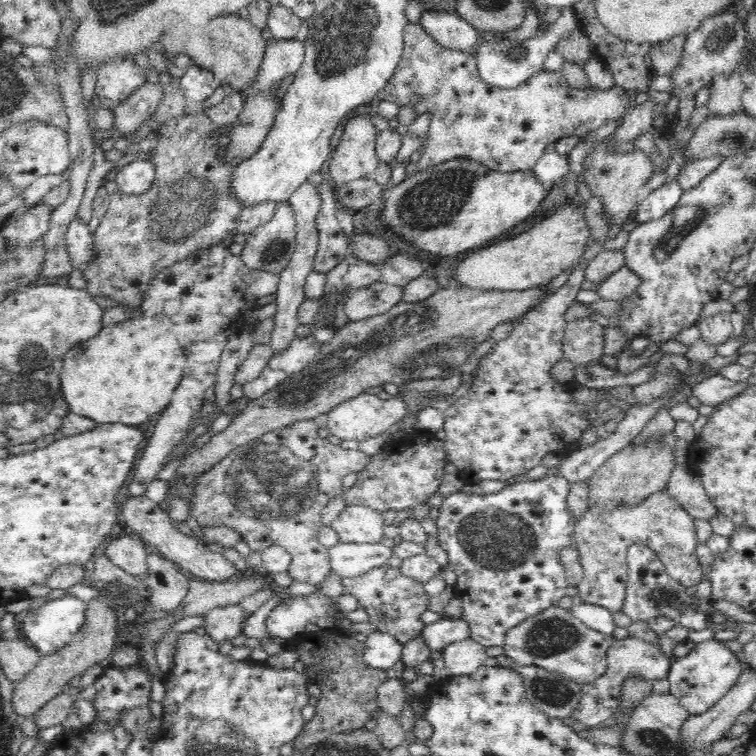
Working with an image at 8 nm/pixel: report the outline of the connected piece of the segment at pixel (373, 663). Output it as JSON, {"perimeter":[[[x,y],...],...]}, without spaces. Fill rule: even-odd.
{"perimeter":[[[377,630],[367,635],[363,657],[371,669],[384,671],[401,660],[402,652],[403,644],[396,637]]]}

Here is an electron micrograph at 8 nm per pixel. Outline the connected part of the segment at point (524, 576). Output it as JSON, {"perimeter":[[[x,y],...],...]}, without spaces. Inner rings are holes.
{"perimeter":[[[547,474],[537,480],[509,482],[503,489],[492,494],[468,495],[458,491],[444,498],[436,519],[438,527],[437,539],[442,549],[448,553],[448,567],[457,575],[457,582],[454,586],[456,586],[456,592],[460,594],[459,598],[462,599],[463,612],[461,619],[469,624],[470,639],[483,644],[485,647],[504,647],[507,632],[511,628],[514,628],[517,624],[531,616],[539,615],[540,612],[545,611],[551,606],[558,605],[558,602],[567,595],[569,584],[566,580],[564,565],[560,562],[560,554],[564,548],[570,547],[570,544],[573,542],[572,536],[575,534],[576,521],[574,521],[574,515],[572,515],[572,511],[568,507],[569,490],[570,484],[562,475]]]}

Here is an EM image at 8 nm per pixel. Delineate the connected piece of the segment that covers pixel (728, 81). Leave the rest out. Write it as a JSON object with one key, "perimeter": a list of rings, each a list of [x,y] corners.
{"perimeter":[[[736,70],[730,76],[716,76],[707,86],[709,99],[705,104],[710,117],[723,117],[744,112],[741,100],[746,85],[741,78],[741,70]]]}

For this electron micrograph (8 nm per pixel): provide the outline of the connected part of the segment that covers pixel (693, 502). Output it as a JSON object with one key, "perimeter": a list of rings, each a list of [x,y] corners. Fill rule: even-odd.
{"perimeter":[[[686,464],[672,468],[665,490],[674,495],[674,499],[694,518],[710,521],[719,514],[705,491],[700,475],[692,472]]]}

